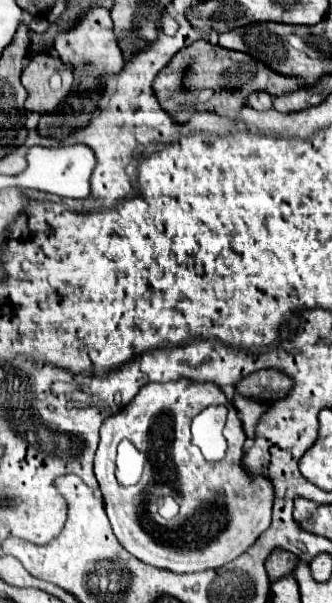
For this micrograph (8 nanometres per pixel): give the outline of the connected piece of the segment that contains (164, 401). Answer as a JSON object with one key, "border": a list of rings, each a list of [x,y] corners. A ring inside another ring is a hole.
{"border":[[[188,378],[142,386],[140,394],[134,396],[128,406],[104,420],[100,428],[100,446],[94,460],[94,474],[104,494],[106,514],[118,542],[138,560],[180,574],[220,568],[246,552],[270,526],[274,492],[266,478],[252,480],[242,468],[240,460],[244,456],[244,440],[246,436],[238,412],[224,396],[220,386],[212,382],[200,384]],[[210,404],[228,408],[224,434],[230,446],[226,458],[214,464],[206,462],[190,442],[190,422],[194,414],[200,414]],[[122,438],[128,438],[148,456],[152,464],[152,480],[140,480],[136,486],[128,488],[118,484],[114,476],[114,458],[116,446],[122,442]],[[178,486],[186,486],[186,490],[178,490]],[[162,488],[170,488],[178,502],[182,502],[172,520],[164,520],[154,504],[144,502],[146,492],[162,492]]]}

